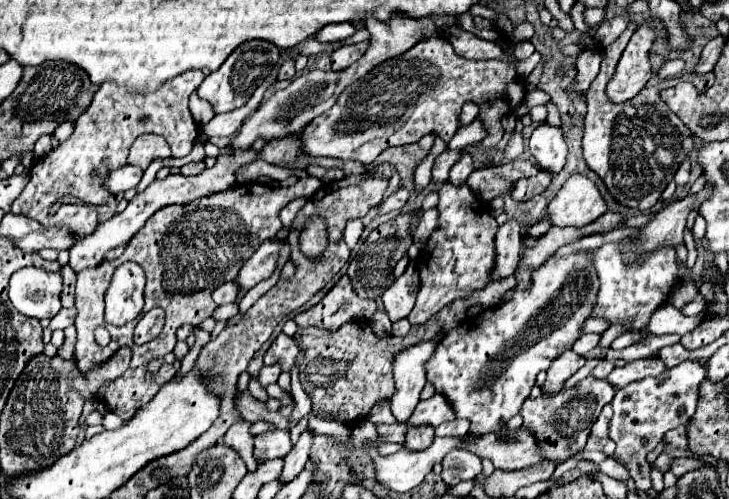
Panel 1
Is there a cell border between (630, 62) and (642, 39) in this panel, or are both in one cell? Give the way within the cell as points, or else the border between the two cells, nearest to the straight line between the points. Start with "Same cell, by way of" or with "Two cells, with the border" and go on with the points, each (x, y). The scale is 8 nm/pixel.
Same cell, by way of (641, 54)

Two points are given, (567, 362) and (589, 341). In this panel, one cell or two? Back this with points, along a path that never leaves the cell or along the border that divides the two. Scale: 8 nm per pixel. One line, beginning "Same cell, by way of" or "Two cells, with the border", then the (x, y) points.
Two cells, with the border (571, 349), (574, 352), (576, 352), (576, 354), (585, 357)

